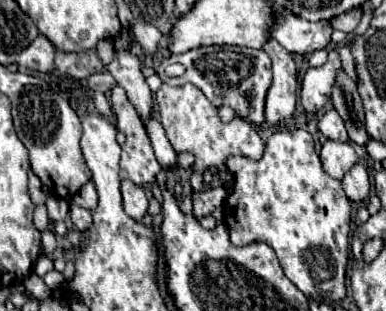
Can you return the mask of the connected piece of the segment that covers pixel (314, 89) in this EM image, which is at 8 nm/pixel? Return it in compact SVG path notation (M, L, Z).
M332 49L330 55L328 55L328 61L322 67L316 67L316 69L310 67L304 73L302 91L300 91L300 103L308 113L322 111L322 107L330 99L330 93L332 93L334 79L336 79L338 71L342 71L340 55L338 55L336 49Z

